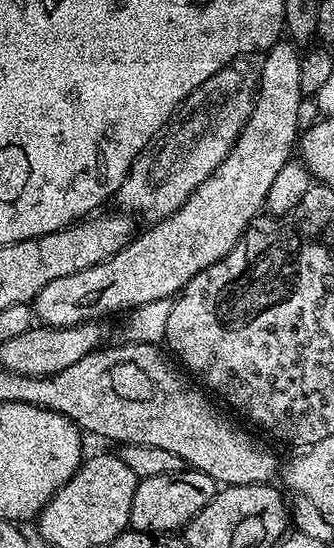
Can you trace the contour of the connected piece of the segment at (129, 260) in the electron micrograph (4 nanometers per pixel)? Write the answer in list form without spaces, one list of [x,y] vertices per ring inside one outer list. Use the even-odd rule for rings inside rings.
[[[277,40],[268,47],[263,55],[264,63],[260,66],[260,91],[255,91],[252,115],[246,120],[226,160],[222,160],[222,164],[214,168],[212,175],[202,180],[198,188],[194,188],[182,208],[160,222],[151,223],[145,234],[137,233],[117,254],[110,256],[105,262],[94,264],[94,268],[74,272],[74,276],[62,276],[39,290],[34,299],[34,314],[43,325],[77,326],[83,322],[104,320],[107,314],[116,314],[119,310],[128,312],[154,300],[172,298],[179,295],[185,284],[198,276],[198,272],[222,260],[222,256],[226,256],[226,252],[230,252],[230,248],[238,244],[248,225],[255,222],[265,209],[274,176],[278,176],[282,164],[286,164],[294,154],[294,147],[302,130],[299,120],[299,106],[304,98],[299,87],[301,55],[296,43],[291,40]]]

